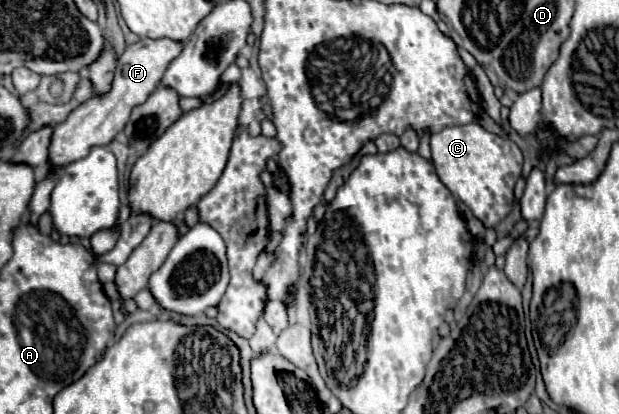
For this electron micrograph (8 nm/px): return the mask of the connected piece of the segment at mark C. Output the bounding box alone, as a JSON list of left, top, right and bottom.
[431,122,523,228]

